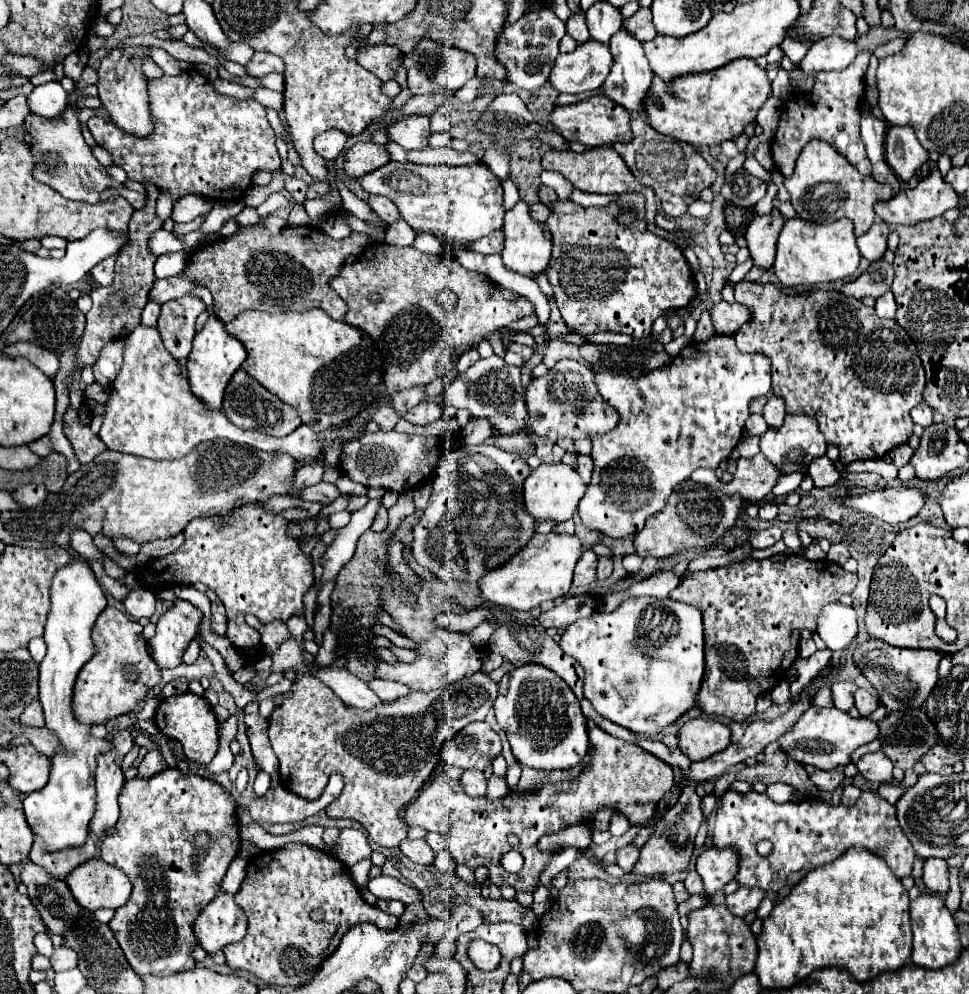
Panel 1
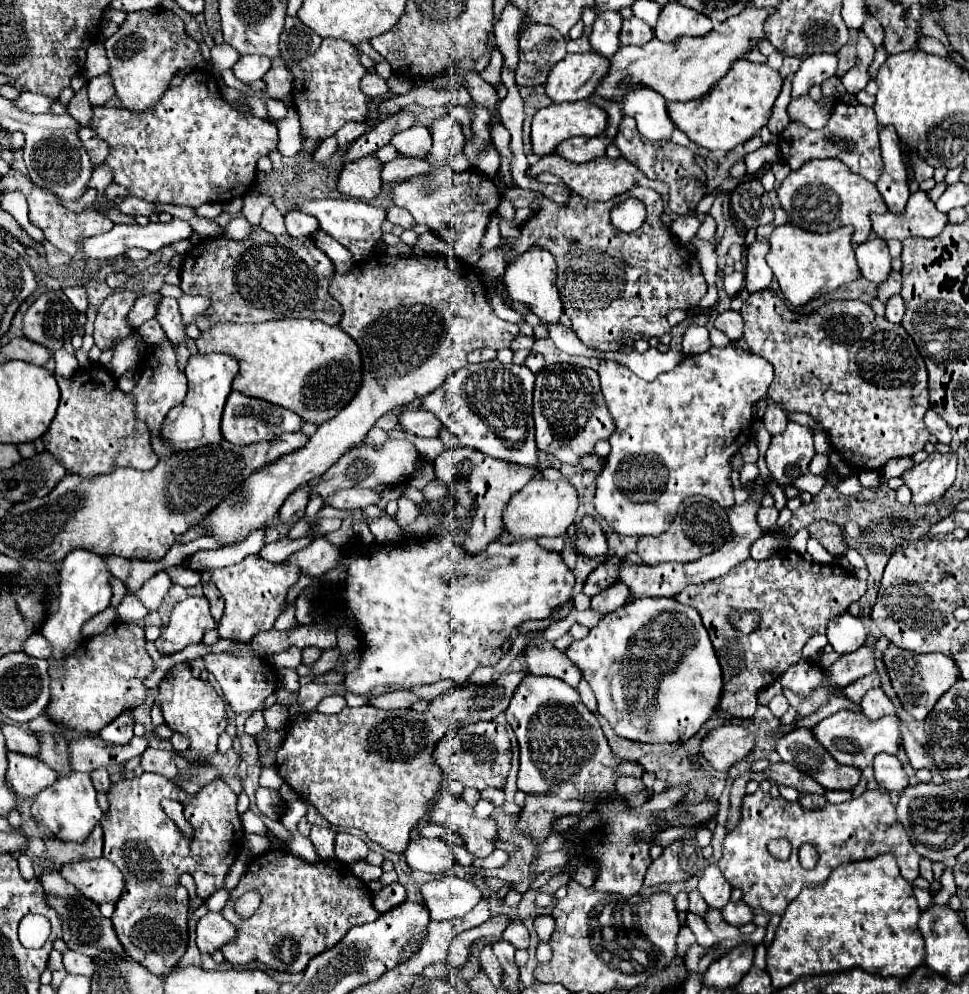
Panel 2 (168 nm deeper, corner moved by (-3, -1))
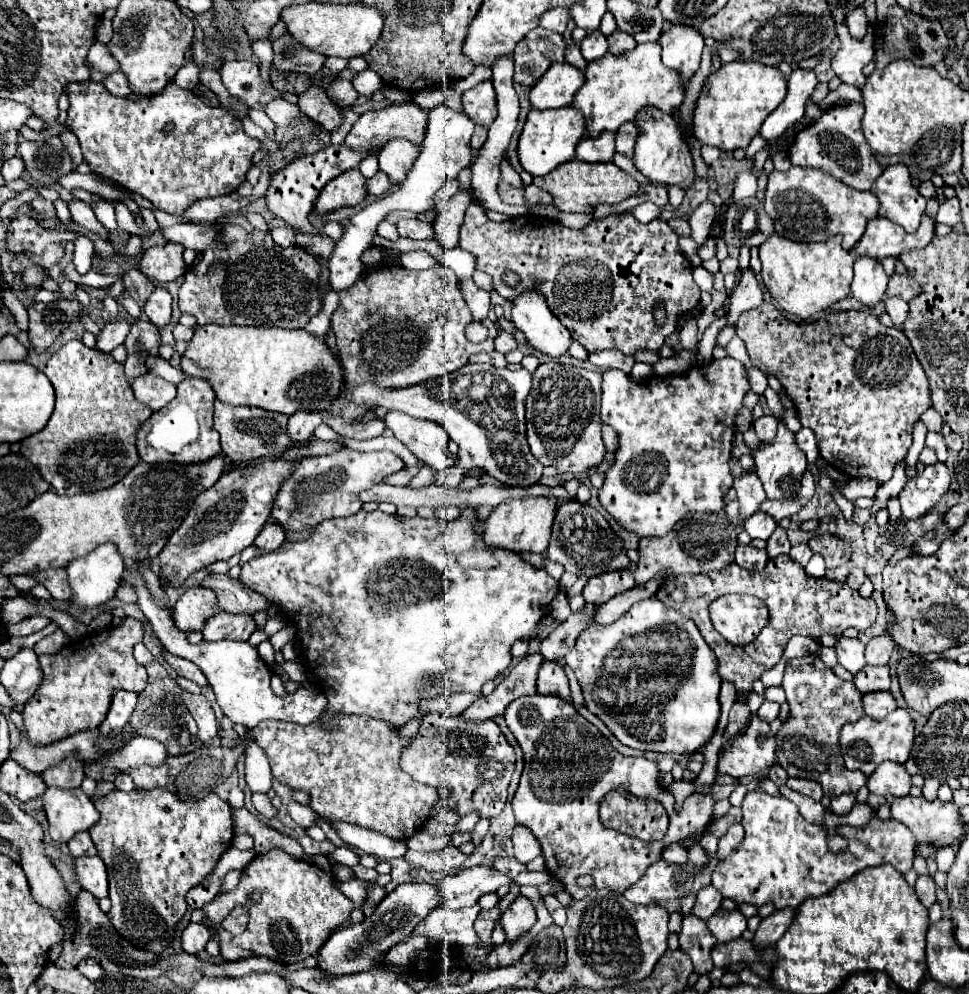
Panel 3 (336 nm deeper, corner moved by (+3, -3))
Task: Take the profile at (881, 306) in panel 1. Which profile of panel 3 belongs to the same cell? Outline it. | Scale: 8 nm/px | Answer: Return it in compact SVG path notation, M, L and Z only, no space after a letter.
M886 298L884 304L886 304L886 312L890 314L894 326L900 328L908 316L908 302L902 298Z

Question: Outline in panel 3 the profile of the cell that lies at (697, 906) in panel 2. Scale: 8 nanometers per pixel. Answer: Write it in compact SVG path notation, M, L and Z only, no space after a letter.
M684 916L680 932L680 950L686 952L698 974L708 974L714 964L710 960L710 948L716 944L714 936L706 928L706 922L696 916Z

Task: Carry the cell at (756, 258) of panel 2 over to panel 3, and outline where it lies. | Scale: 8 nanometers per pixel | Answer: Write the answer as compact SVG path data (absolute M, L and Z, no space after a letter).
M748 268L742 272L736 288L730 292L730 306L728 306L728 318L726 324L736 326L738 316L746 310L754 310L762 304L762 290L760 284L754 278L754 272Z

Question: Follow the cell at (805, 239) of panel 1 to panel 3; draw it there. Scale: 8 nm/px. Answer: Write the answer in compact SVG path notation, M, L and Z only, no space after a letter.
M776 232L760 246L762 280L772 298L798 318L810 318L816 312L828 310L850 294L854 258L842 246L842 236L832 236L826 242L802 244L780 238Z

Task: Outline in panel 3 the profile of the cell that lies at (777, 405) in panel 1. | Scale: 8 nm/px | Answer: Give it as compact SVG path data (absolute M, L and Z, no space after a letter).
M770 414L766 416L760 416L756 422L754 422L754 430L756 430L756 436L762 440L762 442L768 442L776 436L776 426L778 426L778 420Z

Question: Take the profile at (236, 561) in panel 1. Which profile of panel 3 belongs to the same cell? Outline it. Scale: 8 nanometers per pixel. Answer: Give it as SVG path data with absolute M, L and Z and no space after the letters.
M218 614L206 620L206 628L202 628L204 640L218 642L218 640L248 640L250 634L256 630L252 616L240 614Z

